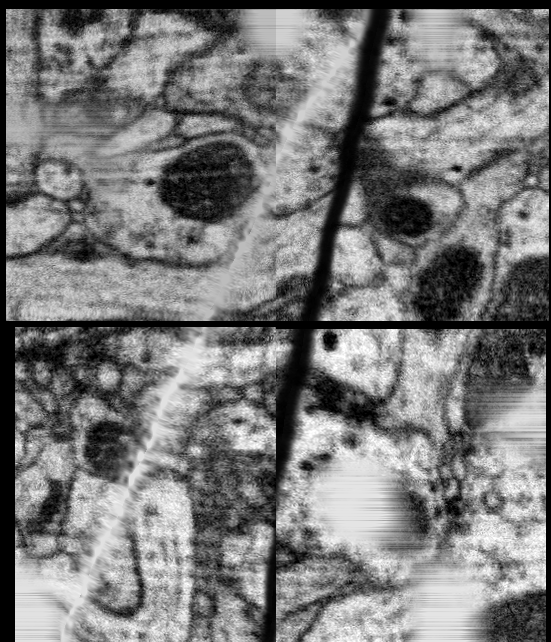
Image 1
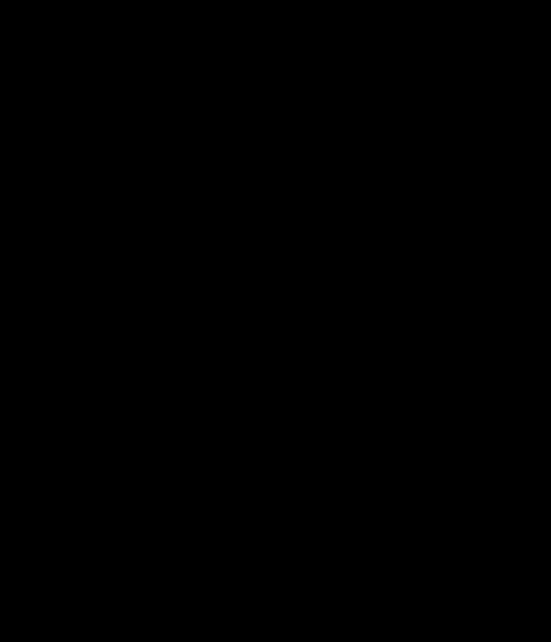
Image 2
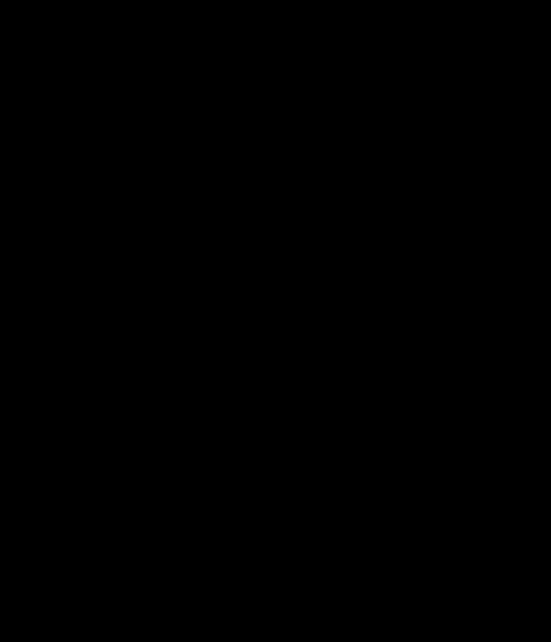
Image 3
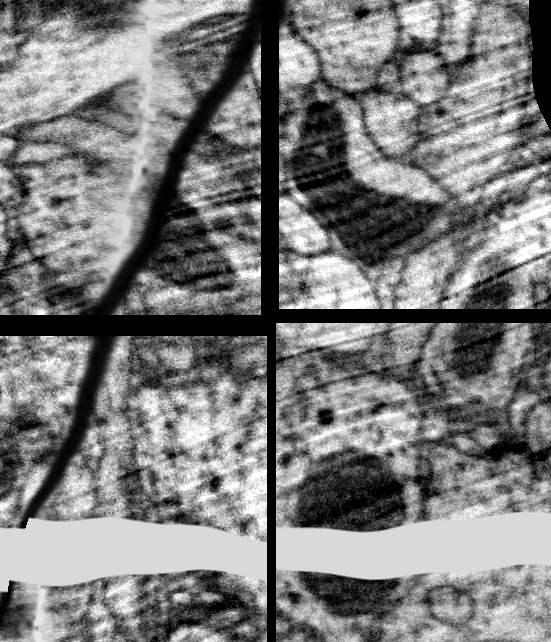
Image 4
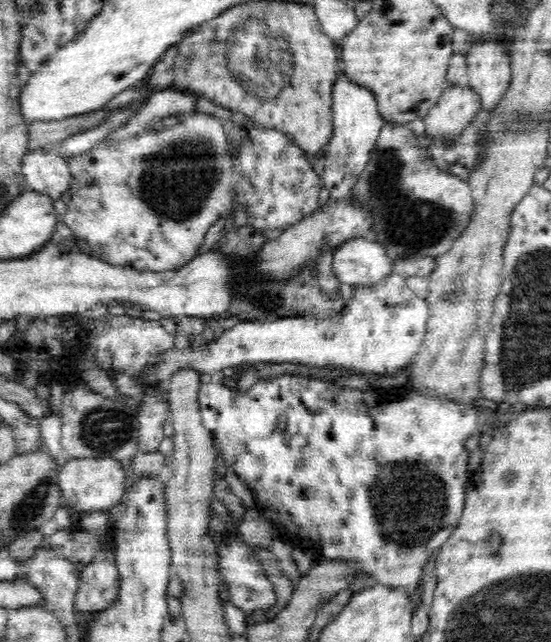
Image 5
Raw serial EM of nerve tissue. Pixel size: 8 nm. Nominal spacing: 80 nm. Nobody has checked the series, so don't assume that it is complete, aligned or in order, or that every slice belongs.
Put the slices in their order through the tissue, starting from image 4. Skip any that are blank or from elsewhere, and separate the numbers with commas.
4, 5, 1

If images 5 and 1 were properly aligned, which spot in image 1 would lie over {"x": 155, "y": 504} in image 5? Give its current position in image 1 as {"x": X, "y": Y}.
{"x": 178, "y": 518}

